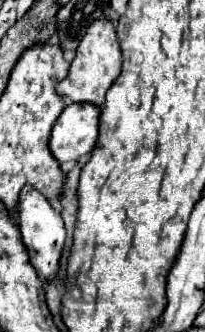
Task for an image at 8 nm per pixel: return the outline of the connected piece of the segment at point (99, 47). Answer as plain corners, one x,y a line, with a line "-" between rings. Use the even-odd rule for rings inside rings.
97,20
93,26
89,26
87,34
79,42
79,48
75,52
75,58
69,68
69,76
59,82
57,92
71,102
91,102
101,106
105,102
105,94
113,80
121,72
121,46
115,34
115,26
111,20

